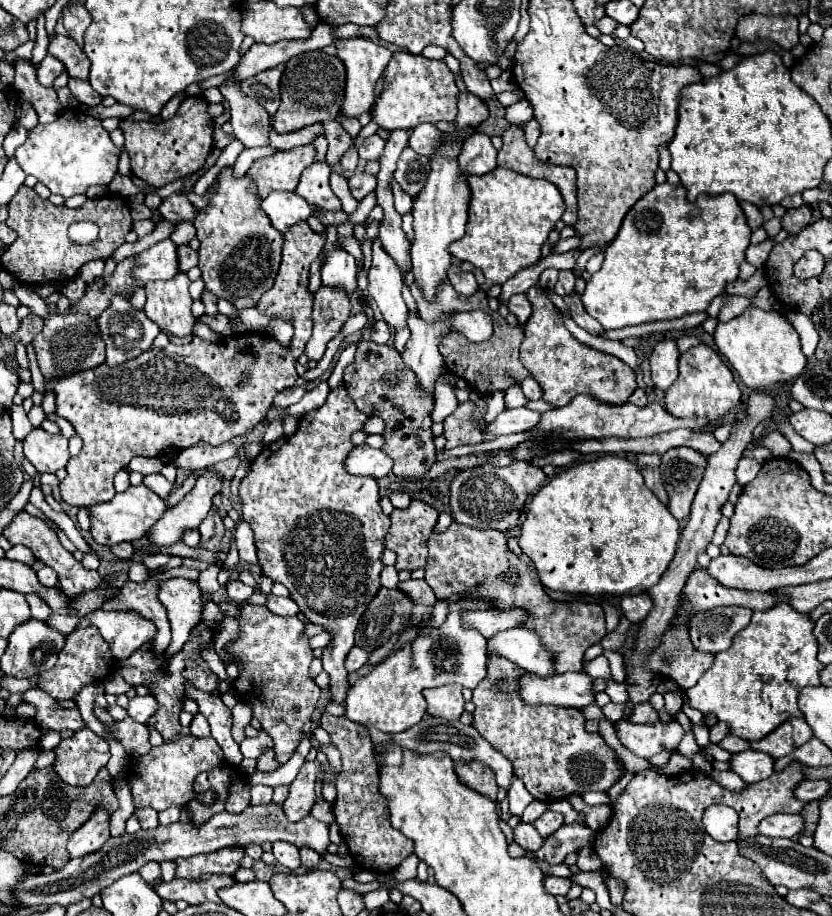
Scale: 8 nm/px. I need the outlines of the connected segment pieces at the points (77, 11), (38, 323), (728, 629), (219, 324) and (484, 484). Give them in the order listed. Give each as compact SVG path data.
M68 2L64 6L64 10L62 10L62 18L64 18L64 28L66 28L68 36L74 38L74 40L78 40L78 44L82 46L84 32L86 32L86 28L92 22L92 18L86 12L84 4L80 4L80 2L76 2L76 4L74 2Z
M30 314L28 318L22 320L22 326L20 326L20 330L16 332L16 338L18 338L20 342L24 342L24 344L30 344L30 342L34 340L34 336L40 334L42 326L44 326L44 320L42 320L40 316L36 316L36 314Z
M720 606L698 612L698 616L694 616L694 620L688 624L690 642L694 648L710 654L726 650L730 648L734 634L748 626L750 616L750 608L742 606Z
M218 314L216 318L202 316L200 320L202 320L202 322L206 322L210 328L214 328L214 332L218 332L220 336L224 336L224 338L232 336L232 328L230 328L230 320L228 320L228 316L224 316L224 314Z
M514 462L510 466L498 468L492 464L482 464L464 472L458 472L450 486L450 506L454 512L454 520L480 530L500 530L514 532L520 526L520 514L526 500L546 484L546 474L528 464Z

